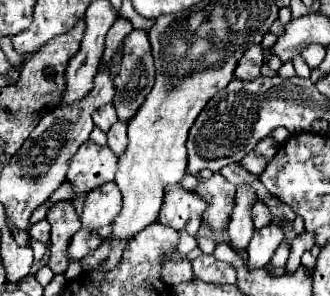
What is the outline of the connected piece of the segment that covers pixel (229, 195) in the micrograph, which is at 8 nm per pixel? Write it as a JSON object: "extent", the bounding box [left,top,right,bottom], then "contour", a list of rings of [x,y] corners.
{"extent":[194,171,236,237],"contour":[[[216,171],[208,179],[198,177],[198,187],[194,191],[206,203],[206,209],[202,213],[202,225],[208,227],[208,231],[216,237],[226,235],[230,215],[236,205],[234,185],[226,177],[222,177],[220,171]]]}

